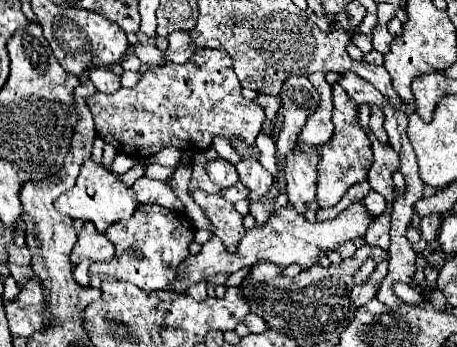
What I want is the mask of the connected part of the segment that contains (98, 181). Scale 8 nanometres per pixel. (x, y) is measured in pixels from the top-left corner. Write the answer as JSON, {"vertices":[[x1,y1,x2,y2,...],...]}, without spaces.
{"vertices":[[86,161,82,165,82,169,80,169,76,185,54,201,54,207,60,213,64,213,64,215,68,215,72,219,92,221,100,233,104,233,106,227,122,221,122,219,130,219,130,215,136,211,138,205,140,203,136,201,132,189,124,187,114,173,106,171,102,165,98,165,94,161]]}

